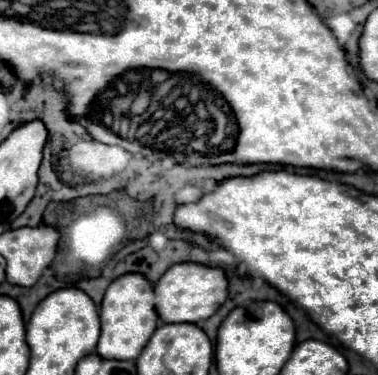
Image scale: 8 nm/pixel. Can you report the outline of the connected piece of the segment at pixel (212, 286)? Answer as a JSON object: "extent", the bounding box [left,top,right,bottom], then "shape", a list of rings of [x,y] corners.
{"extent":[155,262,227,324],"shape":[[[193,262],[171,266],[155,284],[155,312],[161,322],[189,322],[197,324],[213,316],[227,300],[227,278],[221,268],[209,268]]]}

